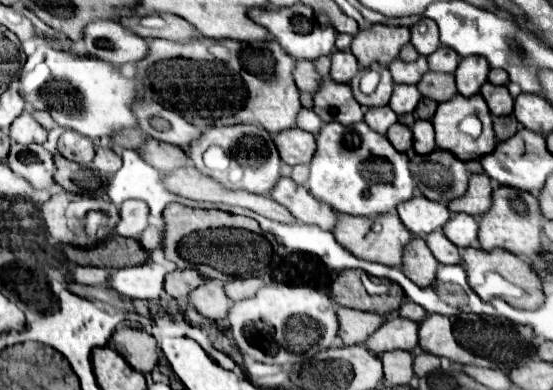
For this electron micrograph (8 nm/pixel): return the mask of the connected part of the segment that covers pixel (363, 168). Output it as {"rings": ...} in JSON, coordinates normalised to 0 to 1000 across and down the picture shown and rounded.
{"rings":[[[593,313],[571,349],[571,395],[561,415],[557,487],[600,538],[637,554],[673,554],[712,544],[716,528],[745,508],[749,462],[741,410],[720,390],[698,349],[676,338],[662,313],[618,323]]]}

